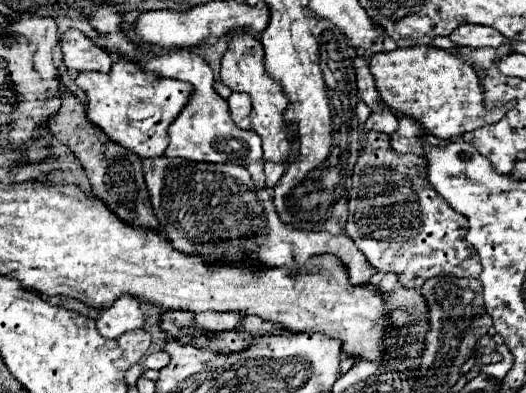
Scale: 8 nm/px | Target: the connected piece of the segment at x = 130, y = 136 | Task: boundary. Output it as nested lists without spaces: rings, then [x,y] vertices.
[[[130,60],[114,62],[112,70],[108,74],[80,72],[78,78],[76,78],[76,84],[86,94],[86,116],[88,116],[88,120],[92,120],[94,126],[102,128],[102,132],[112,142],[116,142],[116,144],[132,150],[140,158],[154,158],[154,156],[162,156],[164,154],[164,150],[166,150],[166,146],[170,142],[166,130],[176,120],[178,112],[188,102],[188,96],[192,92],[192,86],[188,82],[170,80],[170,78],[158,78],[154,74],[146,74],[146,72],[140,70],[138,64],[134,64]]]

